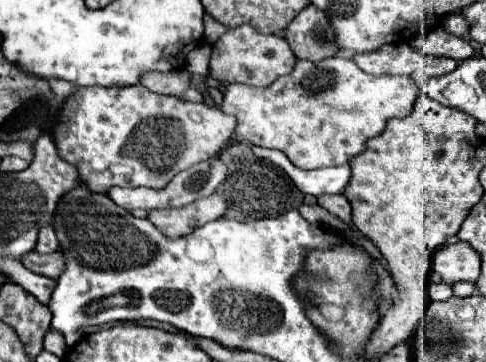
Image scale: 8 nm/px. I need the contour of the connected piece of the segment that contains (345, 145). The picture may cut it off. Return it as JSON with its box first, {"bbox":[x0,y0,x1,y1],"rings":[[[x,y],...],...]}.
{"bbox":[220,55,420,169],"rings":[[[334,55],[320,63],[298,61],[290,75],[264,89],[230,83],[220,109],[238,119],[238,137],[258,147],[282,151],[300,169],[316,169],[344,165],[360,155],[366,141],[380,135],[390,117],[406,117],[412,111],[418,95],[420,89],[410,77],[376,77],[364,73],[352,59]]]}

